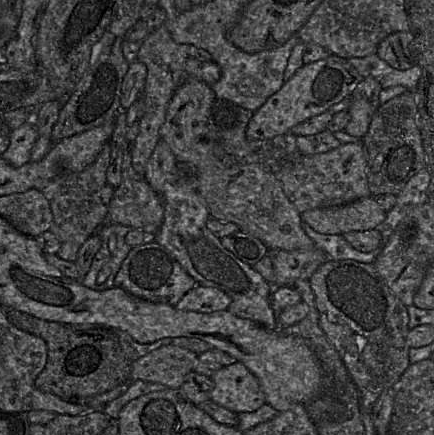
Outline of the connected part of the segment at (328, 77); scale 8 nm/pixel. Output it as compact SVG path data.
M331 54L325 59L303 64L288 81L284 82L279 91L253 113L246 129L246 138L253 141L289 135L295 125L322 114L344 98L351 97L362 79L347 59L336 55Z

